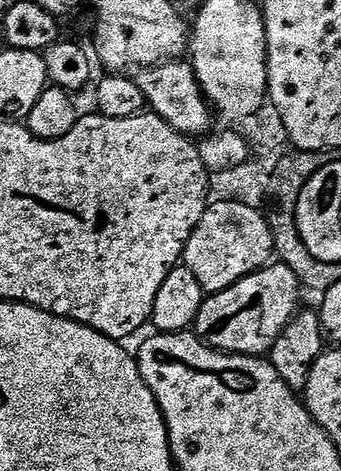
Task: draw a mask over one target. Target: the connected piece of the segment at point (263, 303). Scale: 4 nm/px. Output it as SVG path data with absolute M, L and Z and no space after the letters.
M272 262L261 271L241 278L241 282L208 295L195 319L194 335L218 352L262 357L270 353L287 323L300 311L299 292L301 285L293 270L282 262Z

